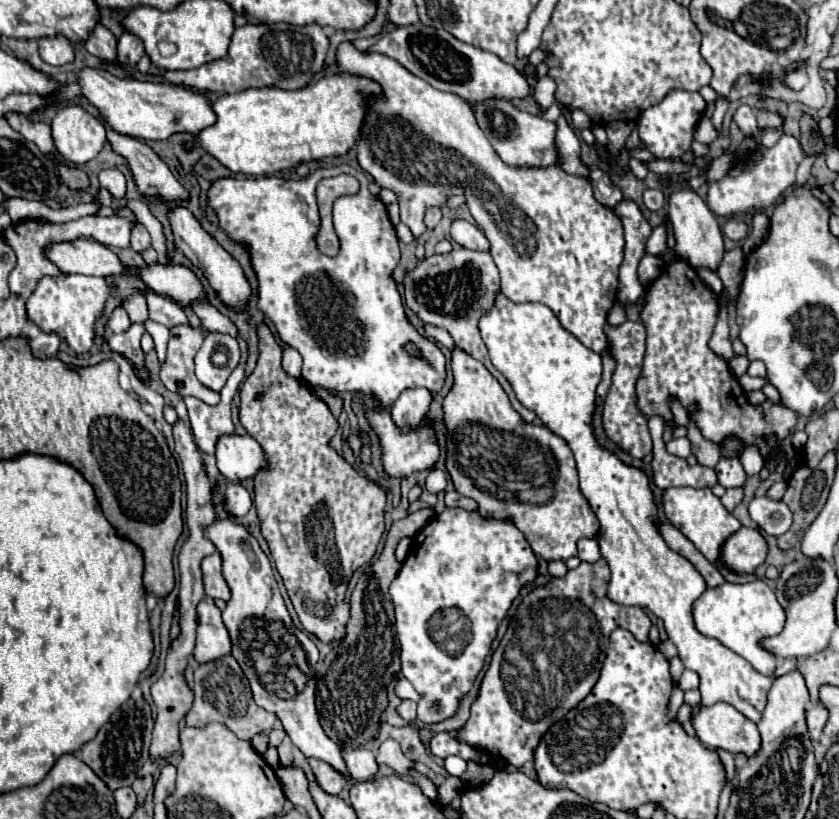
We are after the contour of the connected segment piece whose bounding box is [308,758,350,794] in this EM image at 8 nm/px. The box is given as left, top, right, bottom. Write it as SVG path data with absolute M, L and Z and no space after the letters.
M316 758L308 760L310 770L314 772L318 784L322 786L322 790L326 790L328 794L340 794L340 790L348 784L350 774L342 774L338 770L334 770L330 764L326 762L318 762Z

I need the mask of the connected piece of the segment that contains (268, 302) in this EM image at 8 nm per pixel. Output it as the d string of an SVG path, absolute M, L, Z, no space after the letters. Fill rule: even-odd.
M340 164L340 166L332 166L332 168L320 168L316 170L314 174L310 174L308 178L302 178L302 180L284 180L284 178L278 178L278 176L264 176L264 178L218 178L216 182L210 184L208 188L208 206L216 212L218 216L218 226L224 230L224 234L244 246L248 250L248 256L250 256L250 266L258 278L258 308L264 312L264 316L268 316L276 326L278 326L278 336L284 344L296 348L304 360L304 366L302 366L302 376L306 382L310 382L312 386L320 386L320 388L326 388L326 390L332 390L336 394L342 394L342 392L360 392L368 398L372 398L374 402L378 402L382 408L390 408L398 394L406 388L428 388L430 392L440 392L440 388L444 386L444 378L446 378L446 358L444 354L440 352L438 344L430 342L428 338L420 336L416 332L416 328L412 326L412 322L408 320L406 312L404 312L404 304L402 304L402 296L398 292L398 286L394 282L394 270L396 266L400 264L400 248L398 248L398 238L396 238L396 230L388 218L388 212L386 212L386 206L382 204L380 198L372 196L368 192L368 180L364 176L364 172L348 166L348 164ZM336 174L352 174L358 182L360 182L360 190L358 194L352 194L352 196L340 196L336 202L334 202L334 230L336 230L336 236L340 240L340 252L336 256L326 256L322 254L318 248L316 248L316 232L318 232L318 226L320 226L320 218L318 218L318 206L316 206L316 196L314 196L314 190L316 190L316 184L322 180L322 178L328 178L328 176L336 176ZM414 342L416 348L418 348L418 354L408 354L406 352L406 344Z

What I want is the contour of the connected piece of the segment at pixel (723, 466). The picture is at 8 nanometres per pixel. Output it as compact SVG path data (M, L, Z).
M722 458L714 470L718 474L718 482L724 488L742 486L746 482L746 474L744 474L744 468L738 458Z

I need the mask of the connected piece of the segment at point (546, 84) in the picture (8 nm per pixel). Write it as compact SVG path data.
M542 76L542 78L538 80L536 88L534 88L534 98L536 98L536 102L538 102L544 110L548 110L548 108L556 102L554 92L556 92L556 82L554 82L550 76Z

